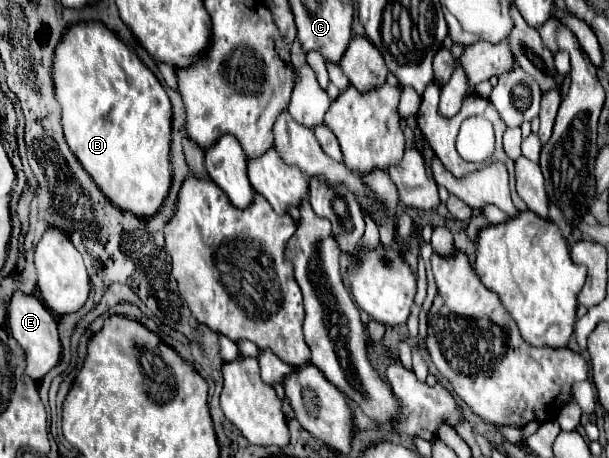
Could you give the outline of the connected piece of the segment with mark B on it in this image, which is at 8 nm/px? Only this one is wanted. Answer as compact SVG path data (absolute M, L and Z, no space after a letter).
M80 22L70 26L56 48L52 68L56 98L62 108L62 128L74 156L114 206L118 206L122 212L132 212L134 216L154 216L168 196L172 184L172 104L162 84L140 62L136 52L126 48L126 44L100 22Z

